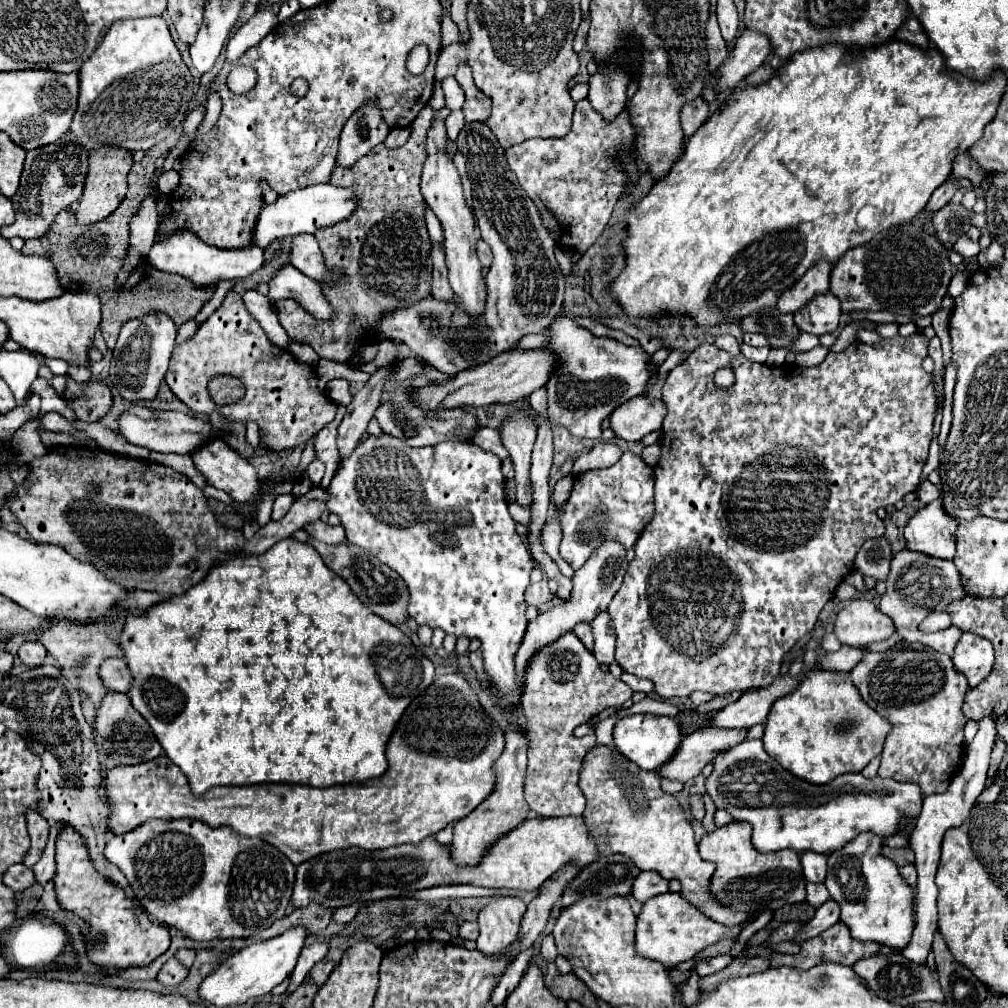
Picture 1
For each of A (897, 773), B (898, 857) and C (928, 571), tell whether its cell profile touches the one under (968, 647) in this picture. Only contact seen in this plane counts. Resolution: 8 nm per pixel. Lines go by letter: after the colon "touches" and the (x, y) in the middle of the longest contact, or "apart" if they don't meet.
A: touches (959, 672)
B: apart
C: touches (955, 644)

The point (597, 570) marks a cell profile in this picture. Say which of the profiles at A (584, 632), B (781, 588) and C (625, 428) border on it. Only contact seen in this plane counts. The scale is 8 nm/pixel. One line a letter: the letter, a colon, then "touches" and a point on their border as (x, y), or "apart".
A: touches (581, 622)
B: touches (620, 586)
C: apart

